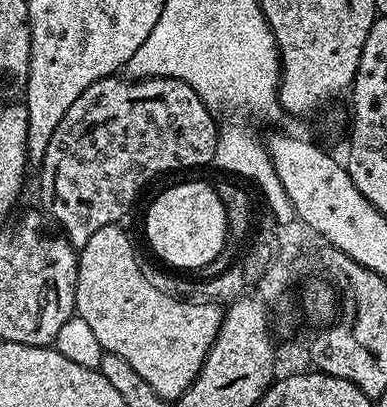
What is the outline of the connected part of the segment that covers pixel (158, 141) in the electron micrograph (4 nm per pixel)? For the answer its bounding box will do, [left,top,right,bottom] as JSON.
[39,76,219,250]

